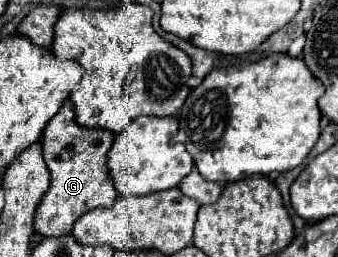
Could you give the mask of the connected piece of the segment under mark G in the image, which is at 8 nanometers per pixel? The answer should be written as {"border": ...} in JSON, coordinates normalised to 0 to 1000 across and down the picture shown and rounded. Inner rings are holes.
{"border":[[[198,385],[175,440],[139,479],[127,510],[127,619],[151,665],[151,728],[127,759],[109,829],[104,891],[121,914],[198,914],[216,868],[257,821],[305,798],[334,798],[346,743],[317,650],[317,588],[340,525],[299,502],[251,502],[222,471],[222,424]],[[269,533],[287,533],[281,549]]]}

